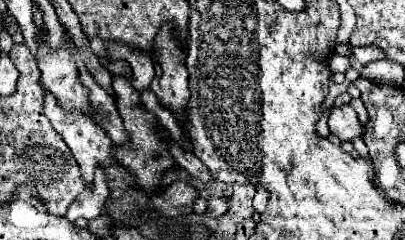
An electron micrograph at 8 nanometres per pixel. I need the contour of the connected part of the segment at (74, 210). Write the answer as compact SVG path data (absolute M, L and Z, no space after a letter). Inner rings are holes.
M96 169L96 181L94 181L94 189L84 189L76 201L72 201L72 205L68 207L68 213L64 215L68 221L76 221L78 217L84 219L94 219L102 213L102 207L106 205L108 199L108 185L104 179L104 171Z

